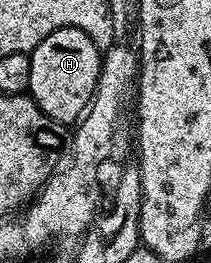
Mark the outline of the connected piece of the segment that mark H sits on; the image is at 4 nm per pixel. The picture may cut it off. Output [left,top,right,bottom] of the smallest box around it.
[28,29,102,127]

